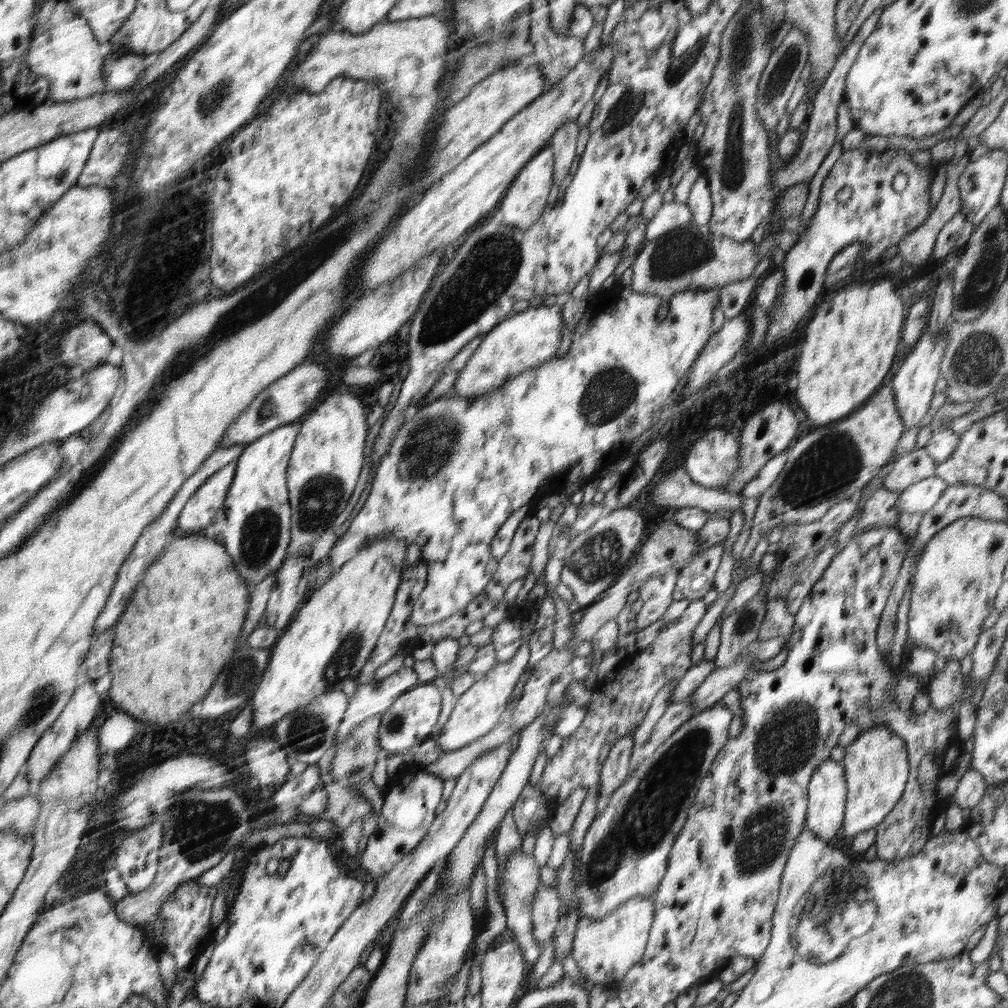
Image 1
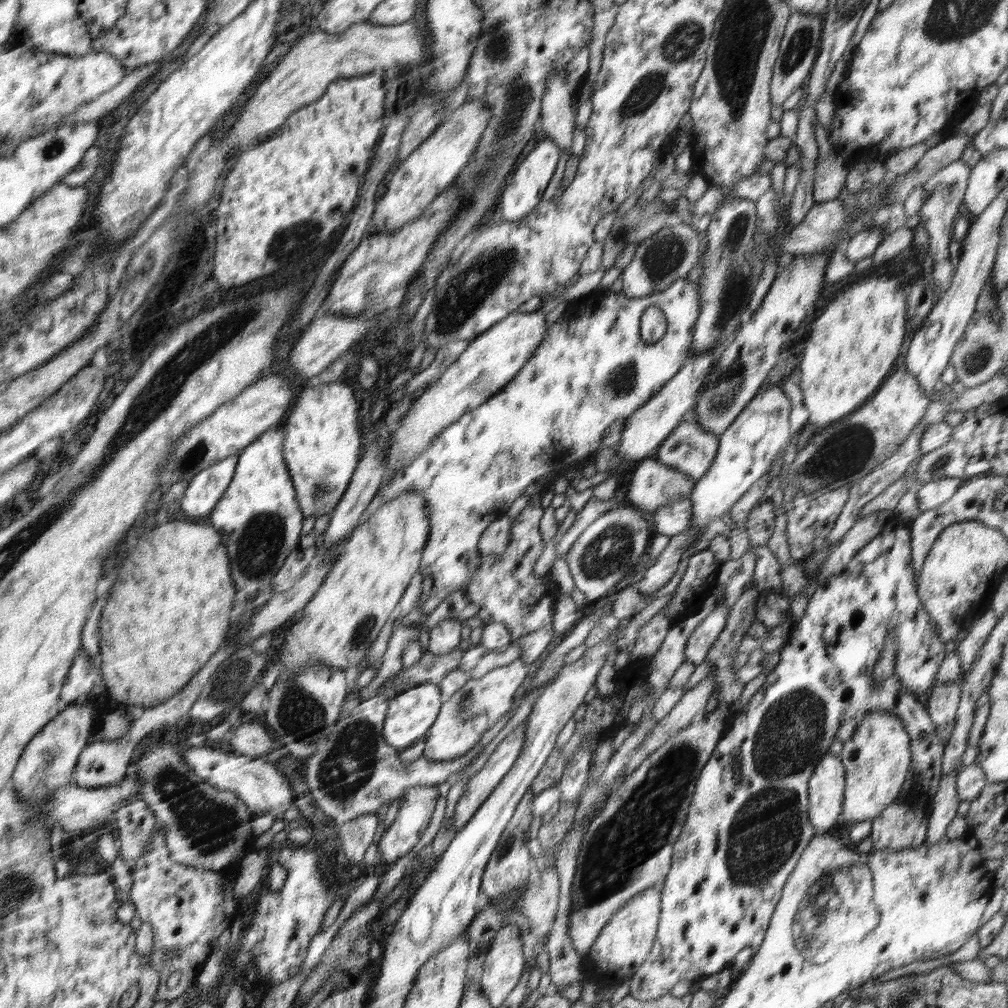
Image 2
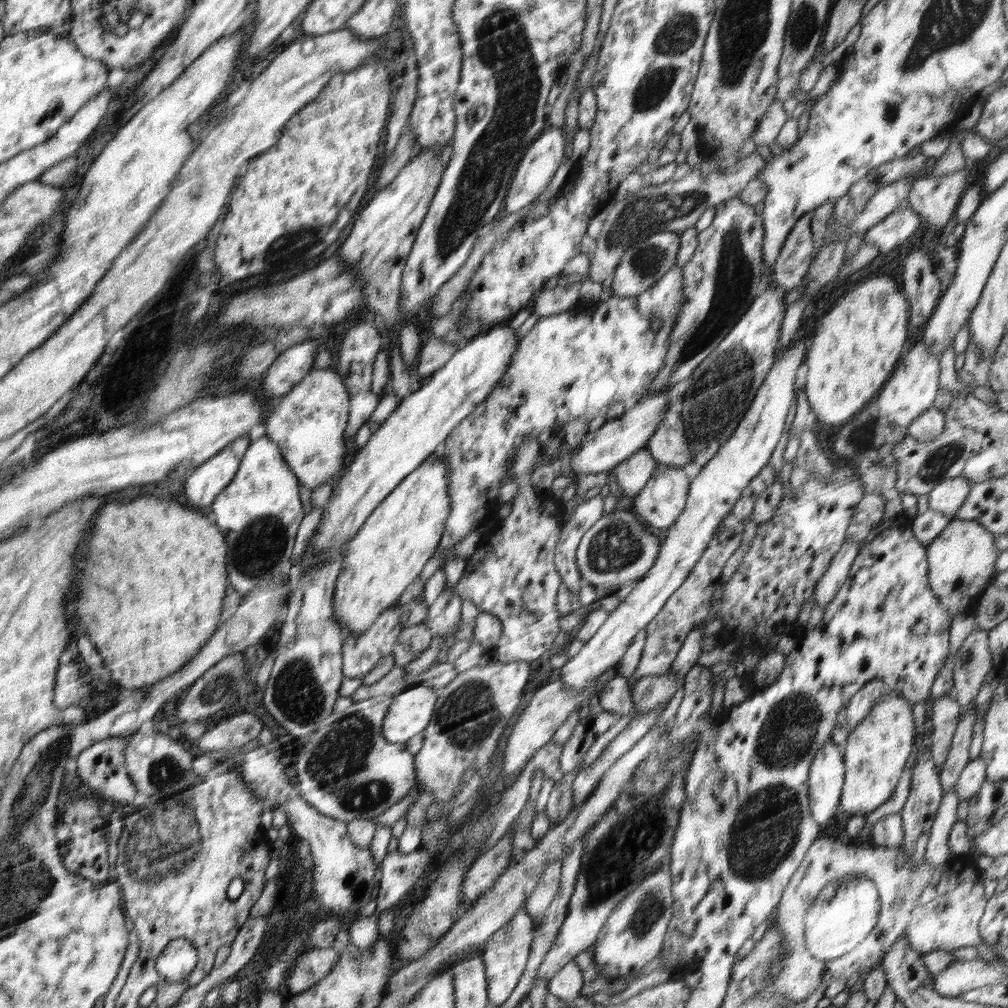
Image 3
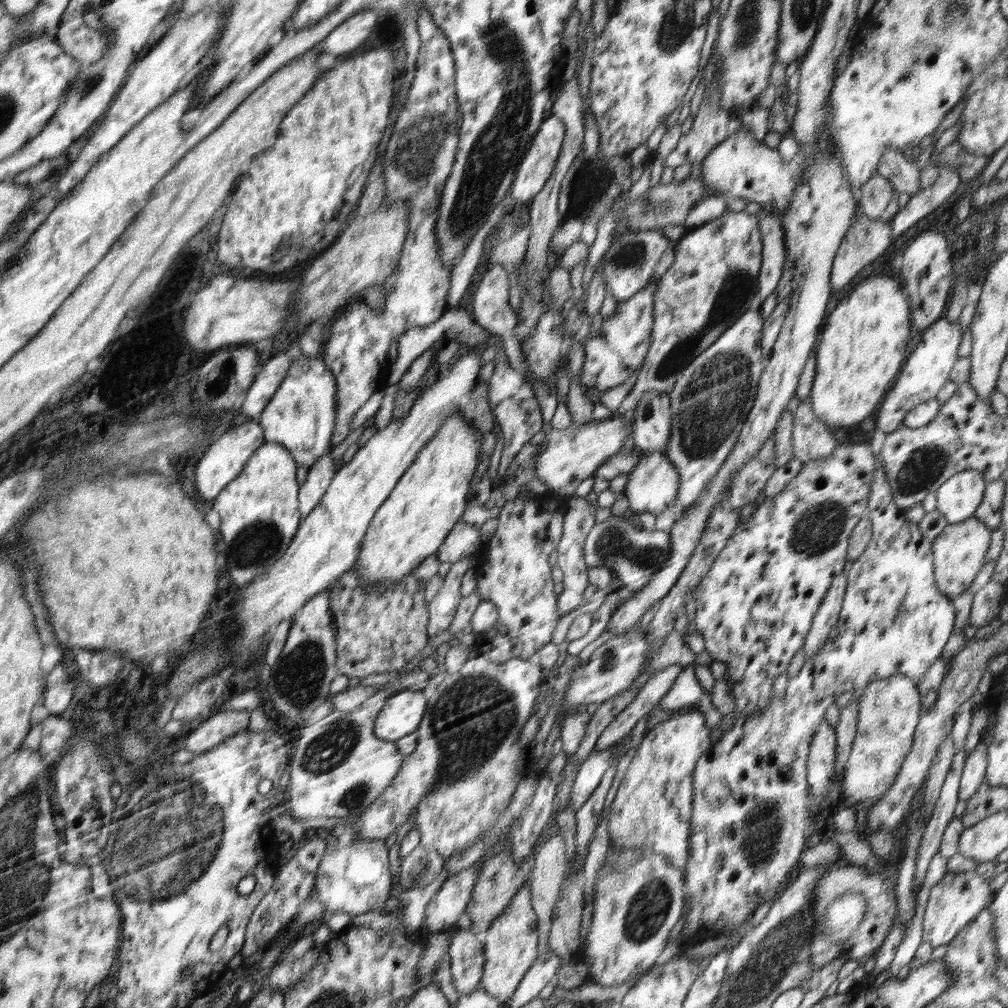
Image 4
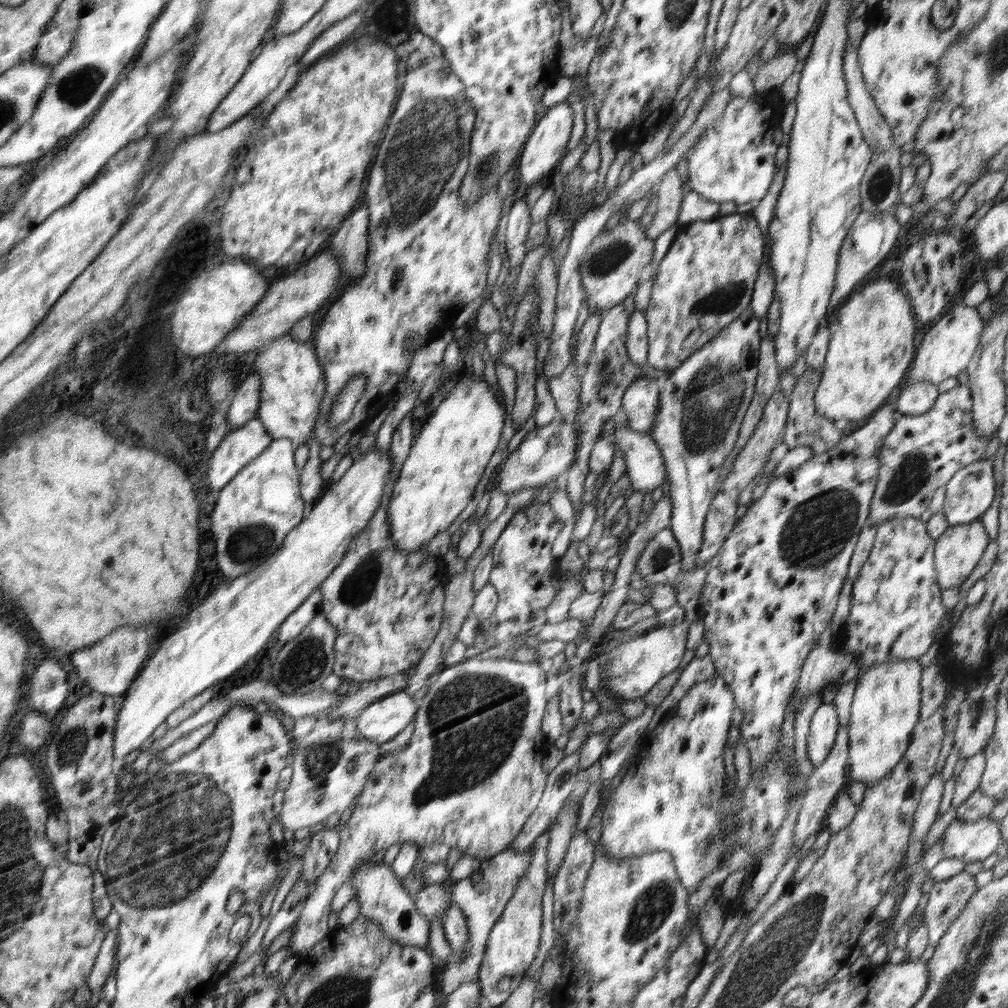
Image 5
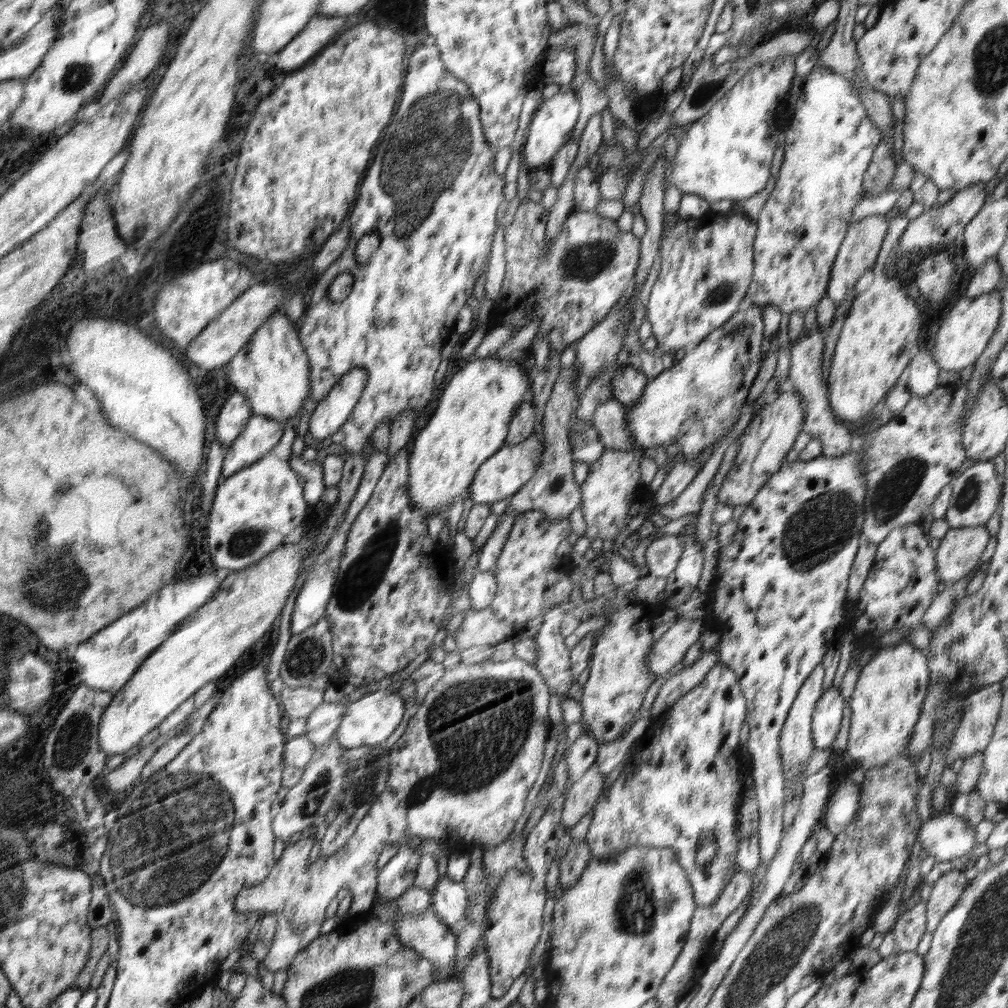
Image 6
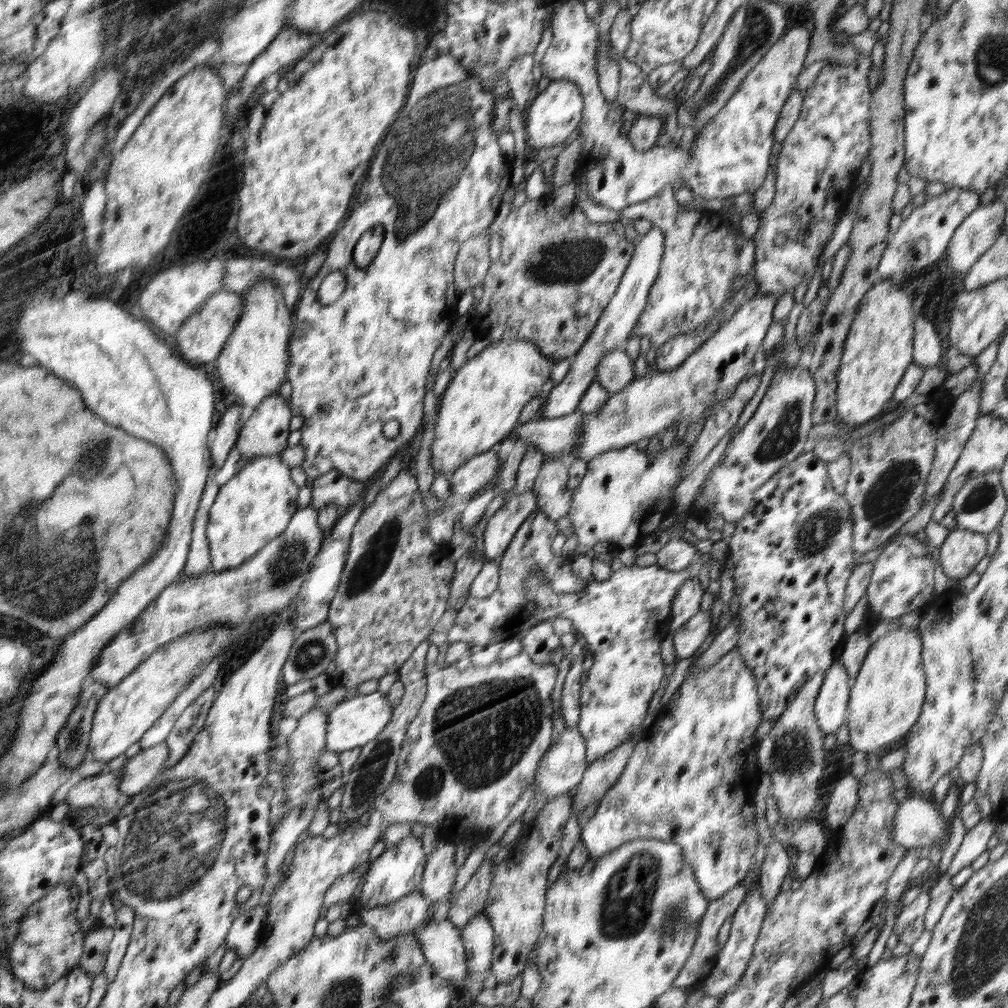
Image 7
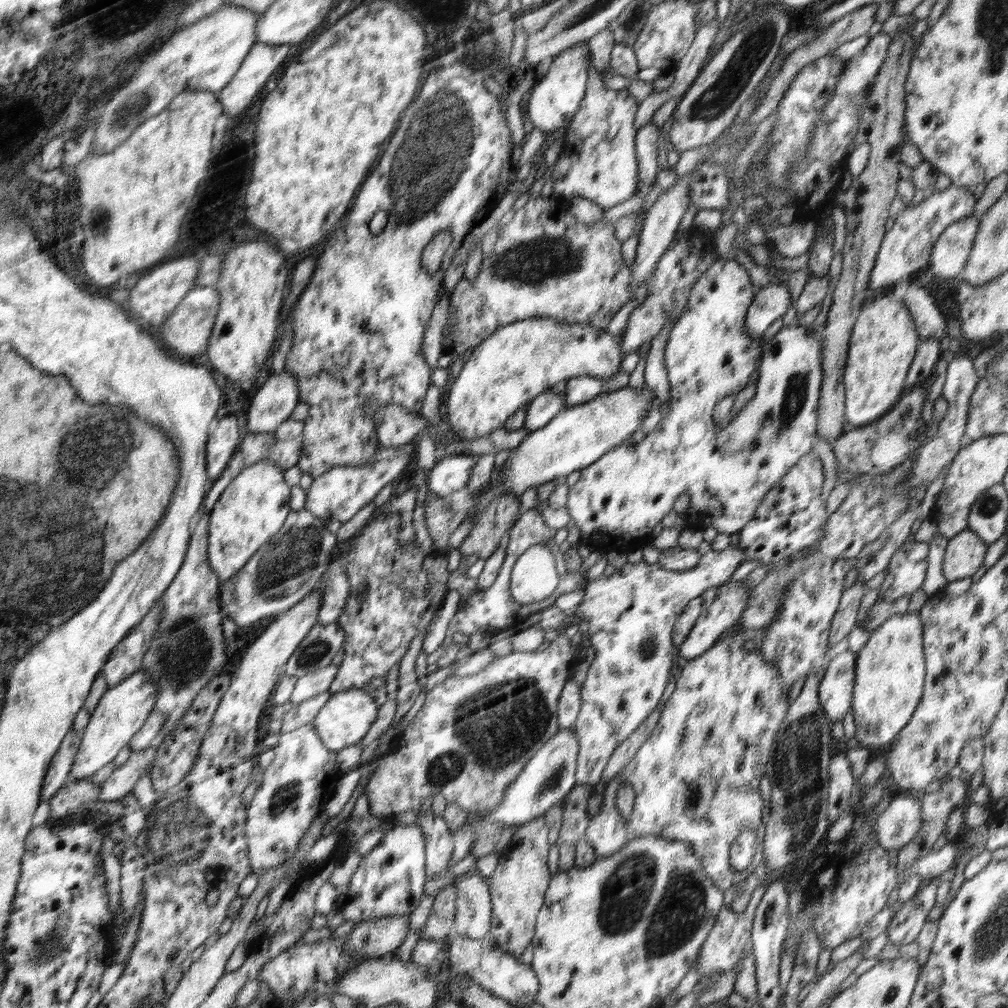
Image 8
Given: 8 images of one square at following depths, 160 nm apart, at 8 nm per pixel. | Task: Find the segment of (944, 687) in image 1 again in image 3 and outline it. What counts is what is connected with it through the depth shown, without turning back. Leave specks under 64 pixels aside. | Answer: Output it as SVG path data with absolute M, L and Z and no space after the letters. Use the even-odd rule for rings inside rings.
M951 695L942 696L929 703L928 718L932 722L931 753L933 763L940 772L961 717L961 708Z

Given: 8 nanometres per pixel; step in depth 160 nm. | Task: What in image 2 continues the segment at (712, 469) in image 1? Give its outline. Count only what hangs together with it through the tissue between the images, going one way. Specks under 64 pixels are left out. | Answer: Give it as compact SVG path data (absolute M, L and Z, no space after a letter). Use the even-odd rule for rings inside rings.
M690 409L677 427L658 446L657 460L700 480L712 464L719 447L719 438L701 429Z

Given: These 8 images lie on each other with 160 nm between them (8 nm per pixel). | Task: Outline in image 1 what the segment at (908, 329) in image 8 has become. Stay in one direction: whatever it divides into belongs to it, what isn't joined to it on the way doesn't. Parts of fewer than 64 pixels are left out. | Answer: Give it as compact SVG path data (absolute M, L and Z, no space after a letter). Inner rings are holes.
M890 280L878 284L852 286L848 290L838 292L830 302L820 304L820 308L816 310L814 318L806 328L806 338L796 368L798 372L796 400L810 421L816 424L828 424L832 420L843 419L863 405L878 390L886 374L890 372L890 366L898 352L904 323L902 298L896 294L896 288Z

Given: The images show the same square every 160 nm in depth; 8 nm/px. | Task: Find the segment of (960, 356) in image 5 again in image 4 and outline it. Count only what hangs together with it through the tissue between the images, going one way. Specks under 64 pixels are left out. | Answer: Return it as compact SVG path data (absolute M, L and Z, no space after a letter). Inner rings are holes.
M944 315L934 321L934 324L926 329L922 340L918 342L910 356L906 358L906 364L901 368L892 388L878 406L874 430L882 430L886 434L894 432L903 424L907 412L910 412L917 404L935 398L938 390L946 384L952 367L959 360L958 346L964 334L958 321L949 323L948 320L950 317L946 319Z

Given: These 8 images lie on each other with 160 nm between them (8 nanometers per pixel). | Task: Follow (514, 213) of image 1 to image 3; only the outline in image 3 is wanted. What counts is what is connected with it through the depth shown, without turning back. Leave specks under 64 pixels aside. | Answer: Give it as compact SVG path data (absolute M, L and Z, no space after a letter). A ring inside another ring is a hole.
M546 126L540 137L532 142L532 145L517 164L518 168L516 168L513 180L504 199L504 210L506 210L508 216L524 209L525 206L529 206L546 190L546 187L554 178L558 166L565 161L565 146L564 133L559 128L554 128L553 126Z

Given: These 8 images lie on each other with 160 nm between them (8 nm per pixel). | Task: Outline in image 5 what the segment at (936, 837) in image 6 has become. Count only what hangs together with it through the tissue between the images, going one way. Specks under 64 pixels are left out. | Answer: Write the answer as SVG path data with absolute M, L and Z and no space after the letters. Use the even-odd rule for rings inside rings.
M989 817L976 822L955 819L945 830L940 843L946 858L960 858L968 862L983 861L996 853L1000 844L1000 821Z

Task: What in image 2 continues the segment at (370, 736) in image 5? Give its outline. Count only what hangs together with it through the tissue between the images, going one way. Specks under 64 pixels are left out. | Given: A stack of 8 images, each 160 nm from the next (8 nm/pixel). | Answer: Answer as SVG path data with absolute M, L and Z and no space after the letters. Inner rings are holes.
M428 682L406 688L398 696L390 698L388 712L383 722L385 743L402 751L411 747L421 737L424 738L428 729L434 724L443 702L439 685Z

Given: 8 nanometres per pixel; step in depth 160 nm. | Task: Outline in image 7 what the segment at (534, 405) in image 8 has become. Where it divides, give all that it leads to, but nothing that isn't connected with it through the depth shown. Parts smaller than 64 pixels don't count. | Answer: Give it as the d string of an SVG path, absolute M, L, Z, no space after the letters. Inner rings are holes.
M648 226L646 234L636 241L637 245L634 254L628 268L622 275L617 291L606 305L604 312L599 316L591 335L588 336L586 342L571 359L570 371L550 391L545 402L542 402L540 418L553 419L574 412L579 405L580 399L584 396L585 390L597 378L596 367L602 361L602 357L619 347L623 348L625 346L625 342L631 336L634 325L640 318L640 313L644 310L649 290L659 273L661 258L664 252L663 242L662 231L654 226Z

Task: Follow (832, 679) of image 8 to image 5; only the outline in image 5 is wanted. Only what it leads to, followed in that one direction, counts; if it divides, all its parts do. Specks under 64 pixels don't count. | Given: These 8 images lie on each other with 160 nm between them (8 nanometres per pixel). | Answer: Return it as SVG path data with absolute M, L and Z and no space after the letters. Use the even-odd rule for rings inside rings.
M822 703L812 716L807 737L807 752L808 760L814 769L826 760L834 746L840 725L834 704Z

